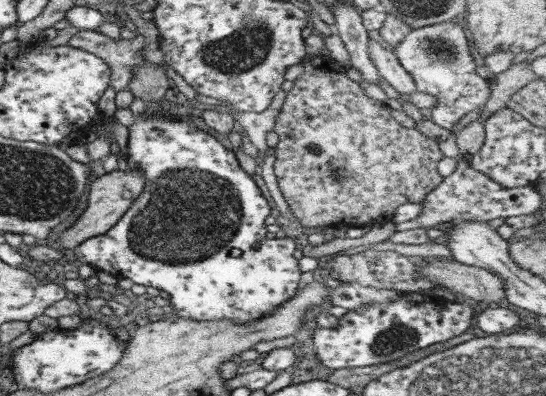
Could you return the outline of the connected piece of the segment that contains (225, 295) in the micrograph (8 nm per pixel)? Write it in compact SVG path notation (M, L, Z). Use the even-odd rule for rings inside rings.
M144 111L141 114L134 114L134 122L129 126L126 159L128 168L139 168L143 172L144 190L106 234L89 238L74 248L73 253L79 264L95 266L99 271L106 271L116 278L130 278L133 283L164 290L170 296L169 301L174 305L176 316L192 320L222 320L225 318L232 322L251 322L251 320L258 320L269 312L273 312L275 308L282 306L297 293L302 271L298 267L298 260L292 255L296 250L296 243L278 238L266 239L267 225L264 220L270 216L272 208L252 177L240 167L233 150L226 149L218 139L198 129L192 121L147 114Z

